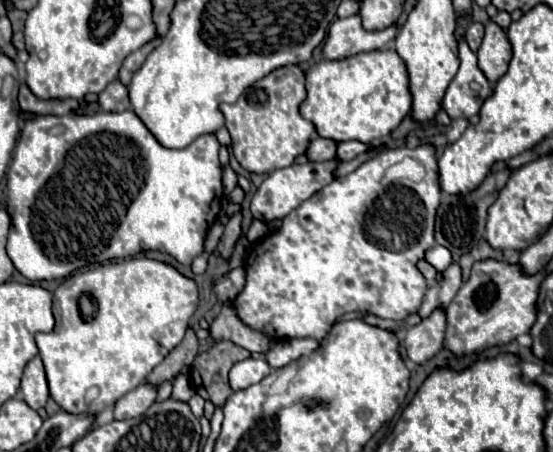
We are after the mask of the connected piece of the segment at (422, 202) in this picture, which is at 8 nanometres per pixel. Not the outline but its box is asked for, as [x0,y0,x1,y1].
[234,143,440,339]

